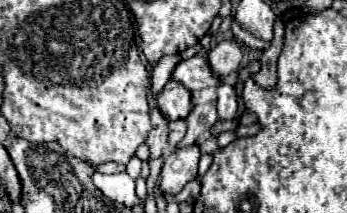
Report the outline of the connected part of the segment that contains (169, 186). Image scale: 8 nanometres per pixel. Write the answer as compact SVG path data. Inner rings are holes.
M186 146L174 150L166 156L164 170L162 170L162 192L178 194L190 180L198 174L198 160L200 160L200 146Z

